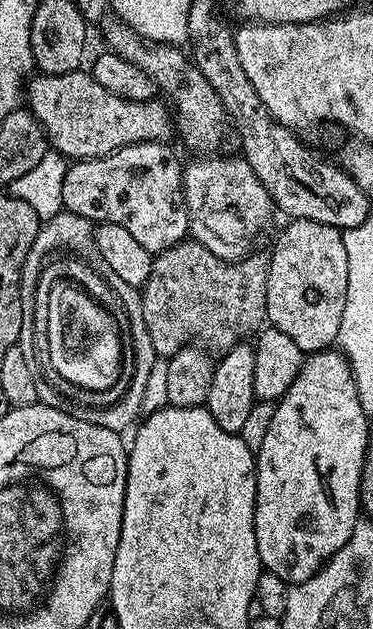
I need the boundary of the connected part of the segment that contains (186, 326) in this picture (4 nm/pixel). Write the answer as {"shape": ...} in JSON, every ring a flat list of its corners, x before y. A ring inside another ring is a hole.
{"shape":[[185,238,179,244,175,244,173,248,168,248,164,252,159,253,152,261,152,269,150,270,150,278,144,284,140,297,142,298,142,312,146,318,146,326,150,330,150,338,154,342,154,350,157,357,167,358,178,354,178,350,196,345,212,354,223,354,228,352,236,344,245,343,249,339,248,335,259,333,262,325,266,320,266,278,268,277,268,256,260,253,260,250,253,251,251,256,245,256,242,260,223,260,214,254,210,254,210,250,206,250,206,246,196,243,191,238]]}

